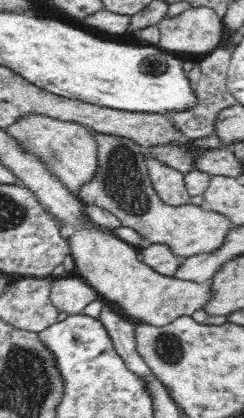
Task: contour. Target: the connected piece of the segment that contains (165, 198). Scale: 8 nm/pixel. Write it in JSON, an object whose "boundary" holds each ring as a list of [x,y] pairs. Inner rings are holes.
{"boundary":[[[147,158],[148,175],[156,195],[167,206],[185,206],[192,197],[185,188],[183,173],[161,164],[154,158]]]}

